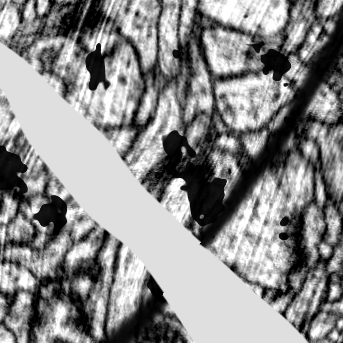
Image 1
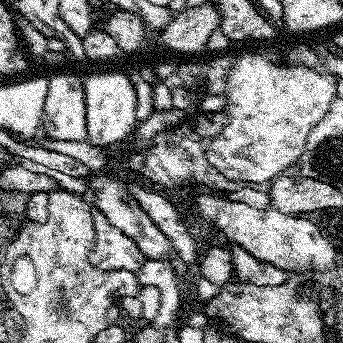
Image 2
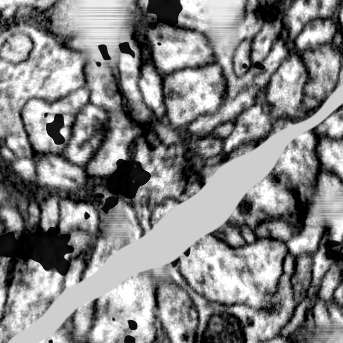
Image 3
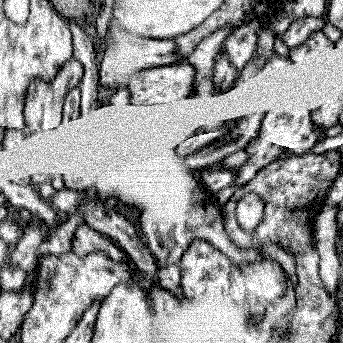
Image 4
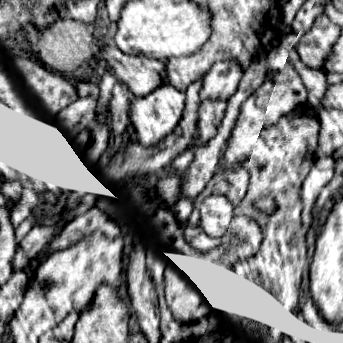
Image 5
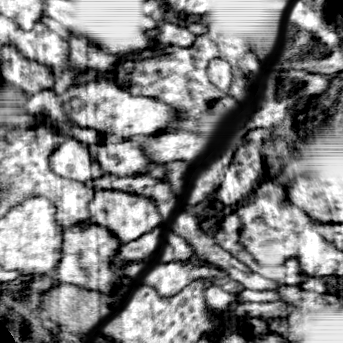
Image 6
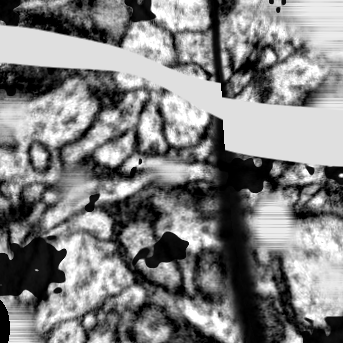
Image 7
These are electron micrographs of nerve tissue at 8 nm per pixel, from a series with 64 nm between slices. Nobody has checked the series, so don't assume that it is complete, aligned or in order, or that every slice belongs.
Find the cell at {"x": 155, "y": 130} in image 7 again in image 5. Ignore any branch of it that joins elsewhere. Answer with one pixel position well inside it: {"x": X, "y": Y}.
{"x": 121, "y": 94}

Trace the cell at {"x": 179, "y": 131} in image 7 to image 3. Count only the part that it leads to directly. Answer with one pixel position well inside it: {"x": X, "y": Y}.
{"x": 200, "y": 92}

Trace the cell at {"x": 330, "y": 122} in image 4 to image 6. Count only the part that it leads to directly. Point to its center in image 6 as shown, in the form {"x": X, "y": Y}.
{"x": 16, "y": 68}

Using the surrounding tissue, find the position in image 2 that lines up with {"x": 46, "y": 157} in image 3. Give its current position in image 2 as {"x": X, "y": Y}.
{"x": 148, "y": 267}

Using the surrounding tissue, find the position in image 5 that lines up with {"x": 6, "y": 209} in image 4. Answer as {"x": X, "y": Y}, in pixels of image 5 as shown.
{"x": 1, "y": 220}

